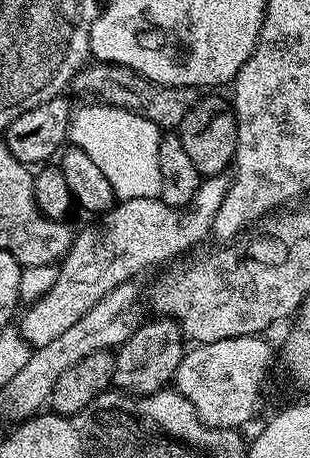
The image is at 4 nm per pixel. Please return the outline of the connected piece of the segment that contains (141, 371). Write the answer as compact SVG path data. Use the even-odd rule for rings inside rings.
M157 316L153 322L144 321L125 340L125 344L114 351L115 367L111 376L111 386L132 396L156 394L174 379L177 364L181 364L185 353L183 330L178 322L166 316Z

